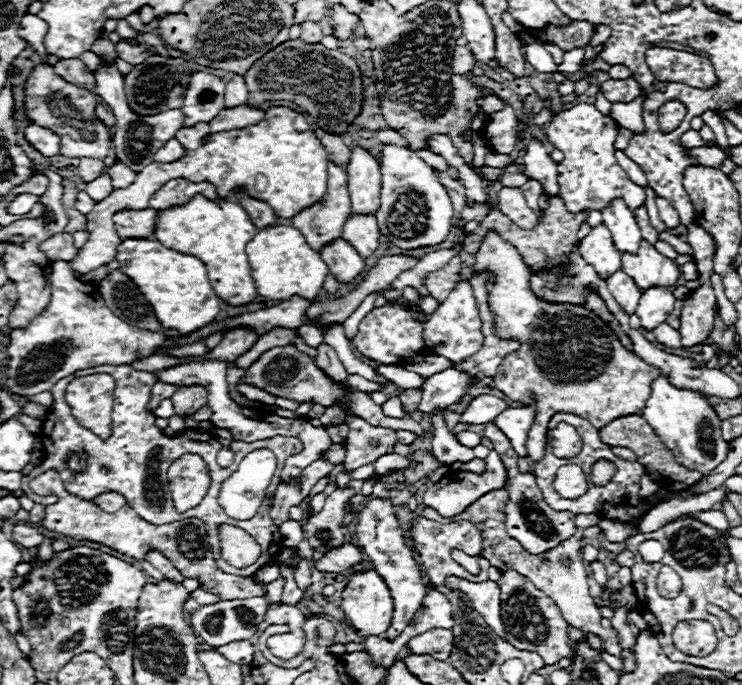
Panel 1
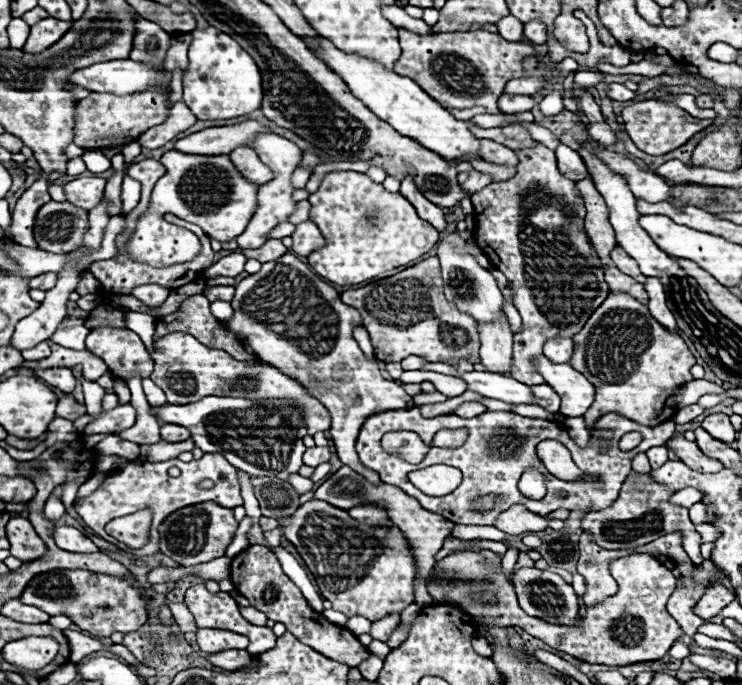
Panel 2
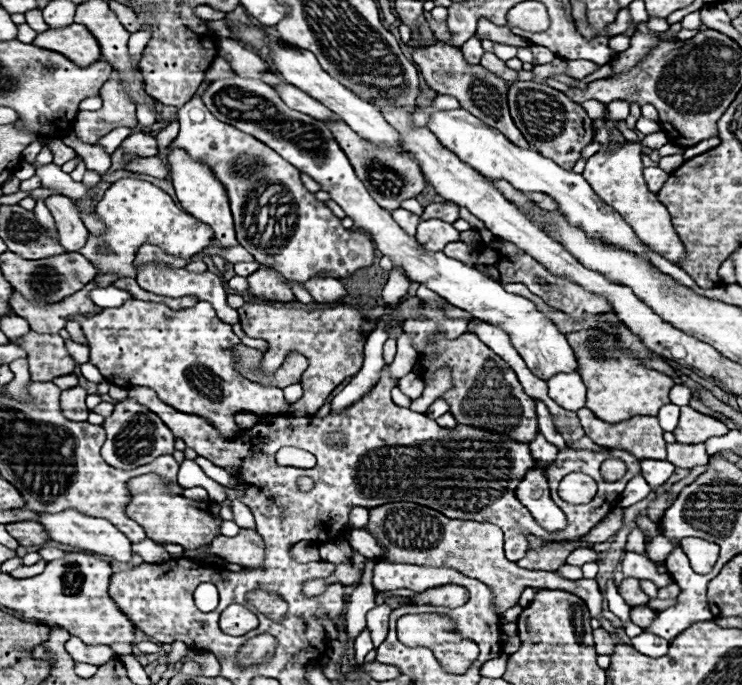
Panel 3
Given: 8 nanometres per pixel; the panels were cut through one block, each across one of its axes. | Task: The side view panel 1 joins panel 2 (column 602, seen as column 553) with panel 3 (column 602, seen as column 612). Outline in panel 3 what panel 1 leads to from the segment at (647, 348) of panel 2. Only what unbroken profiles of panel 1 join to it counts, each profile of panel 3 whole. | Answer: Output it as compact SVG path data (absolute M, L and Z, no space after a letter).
M584 330L568 334L568 342L578 356L578 374L588 390L586 408L594 412L600 420L618 422L630 416L656 416L658 410L668 404L668 392L674 386L674 380L656 370L644 368L632 356L626 356L618 348L618 340L600 330Z

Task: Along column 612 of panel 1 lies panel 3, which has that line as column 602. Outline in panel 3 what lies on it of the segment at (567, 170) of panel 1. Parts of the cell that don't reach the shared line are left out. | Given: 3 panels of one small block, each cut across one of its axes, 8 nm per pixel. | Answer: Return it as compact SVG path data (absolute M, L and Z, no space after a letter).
M594 120L594 140L602 144L600 152L596 152L594 156L588 158L586 168L582 172L582 176L586 178L586 182L594 188L594 192L598 192L598 196L602 196L602 200L606 200L606 204L610 204L616 212L622 214L622 218L626 222L630 222L630 226L634 228L634 232L638 232L638 238L646 244L650 244L650 248L654 252L658 252L660 256L664 256L666 260L670 260L672 264L680 264L686 258L686 248L680 240L680 236L676 234L670 214L666 210L666 206L662 206L662 202L658 202L658 198L654 196L654 192L650 192L646 188L646 182L642 178L642 160L640 160L640 148L638 144L630 144L626 142L622 148L618 148L616 152L608 154L608 140L610 132L606 128L604 120Z

